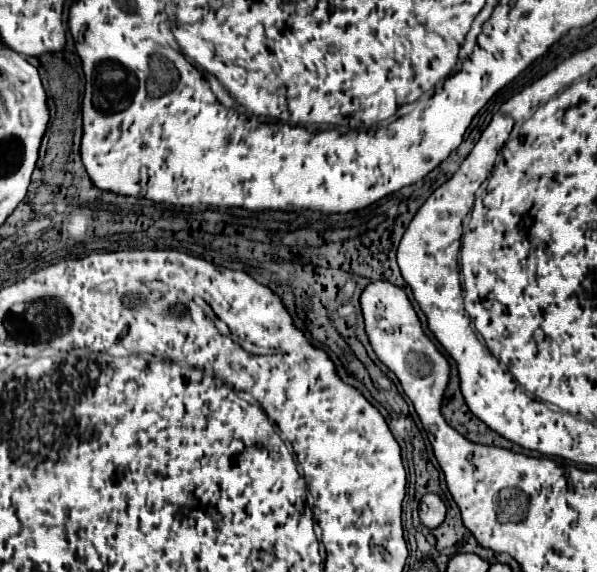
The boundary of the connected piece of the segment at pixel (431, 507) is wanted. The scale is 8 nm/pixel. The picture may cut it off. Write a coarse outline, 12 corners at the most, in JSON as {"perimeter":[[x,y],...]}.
{"perimeter":[[437,494],[419,502],[419,518],[427,528],[445,520],[445,504]]}

